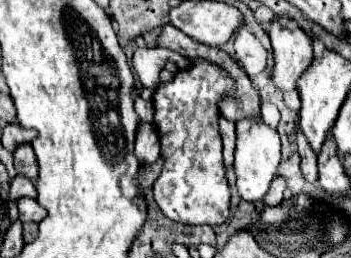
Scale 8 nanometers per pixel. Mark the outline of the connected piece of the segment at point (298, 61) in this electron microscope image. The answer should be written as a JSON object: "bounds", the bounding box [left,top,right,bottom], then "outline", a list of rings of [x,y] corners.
{"bounds":[268,17,312,91],"outline":[[[276,17],[272,21],[272,27],[268,31],[272,49],[274,49],[274,69],[272,69],[272,81],[280,91],[294,91],[296,81],[302,77],[302,73],[310,67],[312,63],[312,39],[290,19]]]}

